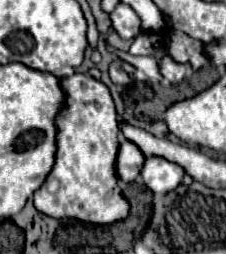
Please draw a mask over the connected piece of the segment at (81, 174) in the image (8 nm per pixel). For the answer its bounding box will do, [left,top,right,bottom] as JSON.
[33,73,129,225]

